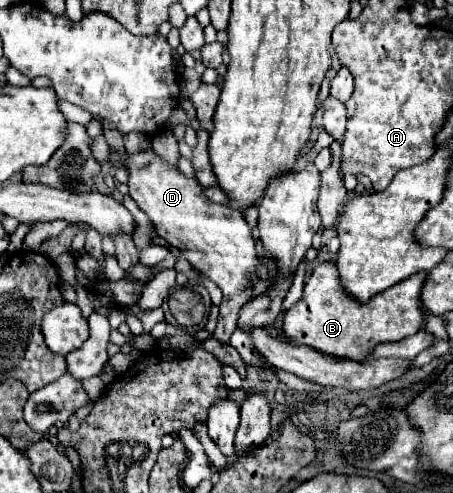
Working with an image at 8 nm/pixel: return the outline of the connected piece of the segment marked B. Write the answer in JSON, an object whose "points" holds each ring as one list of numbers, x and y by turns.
{"points":[[331,261,319,263,313,269,309,281,305,283,301,299,287,311,283,331,297,345,311,345,317,351,331,353,335,357,365,361,367,351,371,351,375,343,401,341,421,329,421,321,425,315,421,303,421,289,425,279,427,271,419,271,399,281,397,285,385,289,383,293,377,293,367,303,359,303,343,289,337,265]]}

